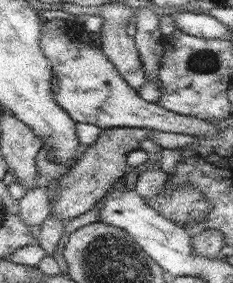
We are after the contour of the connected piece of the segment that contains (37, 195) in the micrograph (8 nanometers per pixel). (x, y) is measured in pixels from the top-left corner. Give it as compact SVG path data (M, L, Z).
M36 187L26 193L24 199L20 199L20 219L28 227L44 227L48 221L48 215L52 215L54 205L48 197L48 187Z

